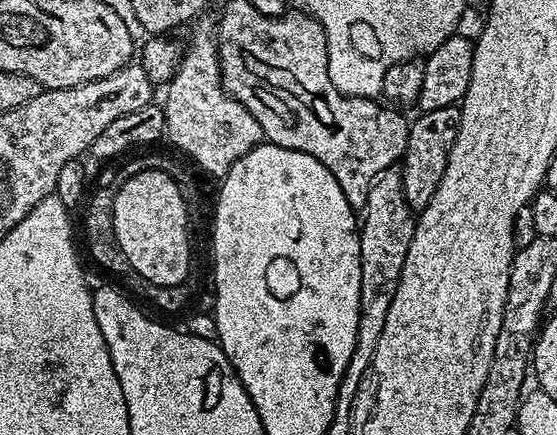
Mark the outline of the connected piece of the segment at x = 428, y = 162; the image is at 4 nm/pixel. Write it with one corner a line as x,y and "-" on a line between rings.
449,105
436,111
419,112
418,118
413,118
406,154
400,162
404,195
411,210
420,211
428,207
432,195
436,195
436,187
440,187
440,179
444,179
444,167
448,167
450,148
456,143
461,114
458,105

